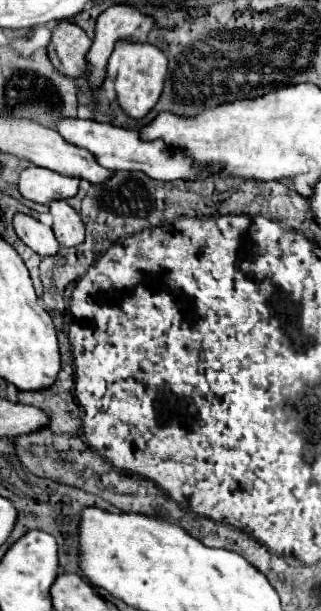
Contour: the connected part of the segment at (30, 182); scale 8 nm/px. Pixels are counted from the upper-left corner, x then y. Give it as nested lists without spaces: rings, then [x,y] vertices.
[[[30,165],[20,173],[20,193],[34,203],[48,203],[54,199],[74,197],[78,193],[80,181],[76,177],[60,177],[52,173],[52,169],[40,169],[38,165]]]

